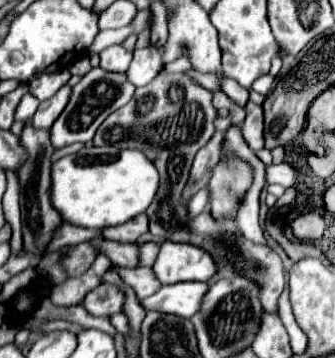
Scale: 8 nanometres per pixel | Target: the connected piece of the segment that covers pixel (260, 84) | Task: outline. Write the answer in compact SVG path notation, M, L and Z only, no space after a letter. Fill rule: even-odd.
M262 75L262 77L258 77L258 79L252 83L252 89L258 91L258 93L264 93L264 95L268 95L273 87L274 77L272 77L272 75Z

